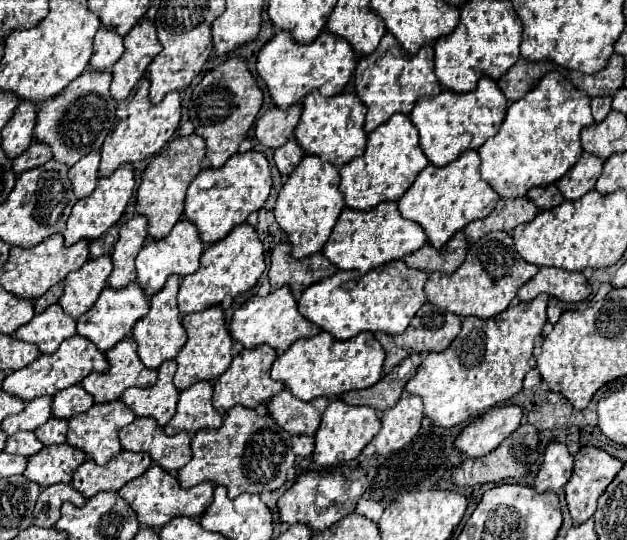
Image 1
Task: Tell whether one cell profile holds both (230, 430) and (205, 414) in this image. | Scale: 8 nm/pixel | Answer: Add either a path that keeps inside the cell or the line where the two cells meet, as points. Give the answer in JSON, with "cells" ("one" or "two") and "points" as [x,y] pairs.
{"cells":"two","points":[[192,436],[196,432],[199,432],[200,430],[220,428],[220,426],[223,424],[224,414]]}

